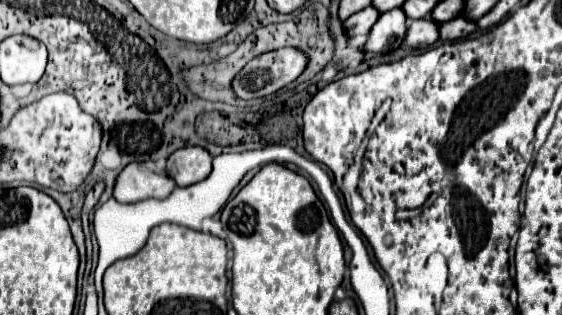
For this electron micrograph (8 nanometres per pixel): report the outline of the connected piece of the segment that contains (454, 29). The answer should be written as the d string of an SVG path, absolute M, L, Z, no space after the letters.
M454 18L454 20L448 20L446 24L440 24L440 40L458 40L458 38L464 38L472 32L476 32L476 24L474 22L468 22L464 18Z

